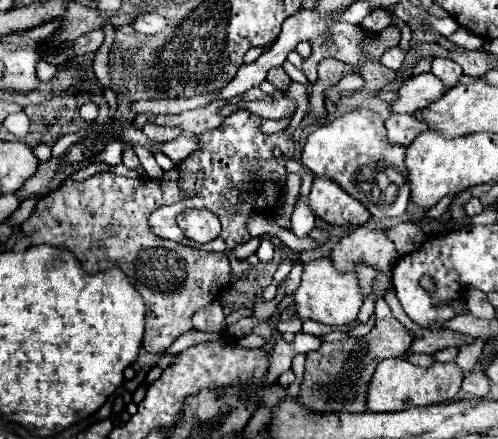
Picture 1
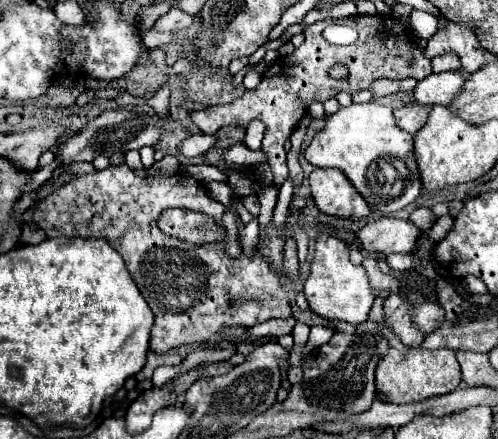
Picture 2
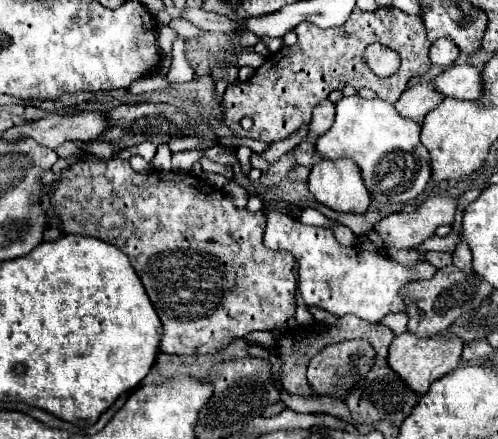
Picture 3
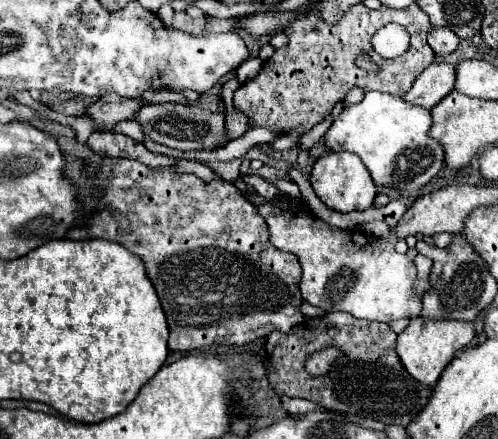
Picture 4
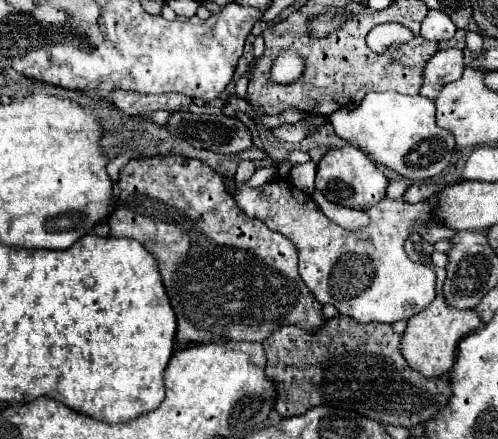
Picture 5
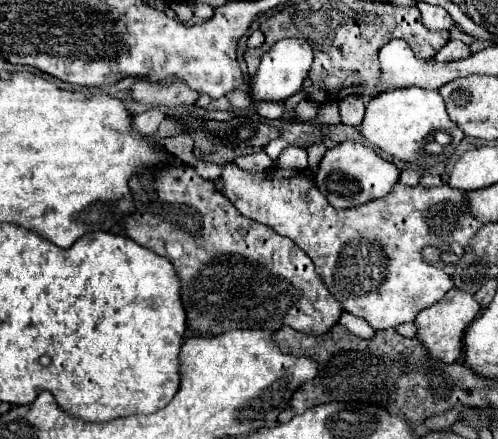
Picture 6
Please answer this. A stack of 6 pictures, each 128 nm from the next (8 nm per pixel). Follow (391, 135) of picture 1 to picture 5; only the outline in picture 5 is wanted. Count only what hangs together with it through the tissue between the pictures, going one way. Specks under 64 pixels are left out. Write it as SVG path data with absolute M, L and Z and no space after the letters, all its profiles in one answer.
M446 48L446 50L438 50L428 64L424 66L424 84L420 88L420 96L428 98L428 100L436 100L438 92L450 84L462 78L464 72L464 54L462 50L456 48Z

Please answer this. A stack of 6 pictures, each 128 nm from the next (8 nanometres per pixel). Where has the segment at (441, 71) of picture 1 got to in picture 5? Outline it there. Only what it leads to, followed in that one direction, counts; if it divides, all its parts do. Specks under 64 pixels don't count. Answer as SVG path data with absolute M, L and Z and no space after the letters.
M434 10L428 12L420 28L420 36L432 42L452 40L454 34L456 34L456 26L452 24L452 20L448 20L448 16L444 16L442 12L434 12Z

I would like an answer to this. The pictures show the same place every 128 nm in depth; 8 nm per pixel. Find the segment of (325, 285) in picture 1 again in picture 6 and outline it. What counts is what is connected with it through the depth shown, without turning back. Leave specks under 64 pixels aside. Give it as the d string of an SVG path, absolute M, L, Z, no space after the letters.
M226 164L222 170L222 194L246 216L260 224L270 226L280 236L290 238L296 242L314 262L318 276L326 284L328 292L334 296L336 302L342 304L346 312L366 320L374 330L396 328L404 322L414 322L416 314L432 304L436 304L454 284L442 268L428 264L420 250L424 246L444 246L448 248L452 242L460 242L464 250L468 248L472 236L482 226L470 212L466 194L450 188L448 184L440 188L408 188L396 184L392 192L380 200L366 202L358 208L350 210L336 210L328 204L326 196L314 186L314 178L304 172L296 170L280 170L276 166L268 168L260 174L248 174L240 170L236 164Z

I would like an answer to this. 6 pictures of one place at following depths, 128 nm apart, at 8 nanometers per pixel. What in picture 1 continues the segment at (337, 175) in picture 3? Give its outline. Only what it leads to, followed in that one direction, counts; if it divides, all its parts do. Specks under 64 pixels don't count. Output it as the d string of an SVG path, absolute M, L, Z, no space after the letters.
M316 178L308 204L320 220L332 226L364 226L370 220L368 210L358 200L352 200L338 184L332 184L332 180Z

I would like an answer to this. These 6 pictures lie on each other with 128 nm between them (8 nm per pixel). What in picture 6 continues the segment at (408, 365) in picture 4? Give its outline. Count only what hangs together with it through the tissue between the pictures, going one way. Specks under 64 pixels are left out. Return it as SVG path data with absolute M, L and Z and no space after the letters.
M448 290L446 296L436 302L434 306L422 310L414 324L416 324L416 338L422 342L422 346L428 350L428 356L444 362L444 364L452 364L460 358L460 350L462 350L462 336L468 328L468 324L480 314L480 306L474 300L474 296L468 296L460 290Z

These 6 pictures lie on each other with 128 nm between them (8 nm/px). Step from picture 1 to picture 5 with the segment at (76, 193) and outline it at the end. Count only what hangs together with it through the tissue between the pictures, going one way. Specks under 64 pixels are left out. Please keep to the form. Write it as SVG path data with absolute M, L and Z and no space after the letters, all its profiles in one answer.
M178 154L132 158L120 170L118 188L116 208L108 216L110 236L134 238L156 258L166 294L176 314L176 342L262 342L288 324L300 326L308 332L314 332L324 324L326 318L320 312L322 304L314 300L298 274L296 246L288 238L270 230L262 220L248 218L226 190L224 178L210 166Z

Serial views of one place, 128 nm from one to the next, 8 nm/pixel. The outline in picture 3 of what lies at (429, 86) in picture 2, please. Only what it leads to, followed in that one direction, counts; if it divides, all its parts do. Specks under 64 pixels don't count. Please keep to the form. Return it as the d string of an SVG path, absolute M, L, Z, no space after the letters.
M454 64L432 80L432 86L446 98L478 100L482 92L480 70L472 64Z

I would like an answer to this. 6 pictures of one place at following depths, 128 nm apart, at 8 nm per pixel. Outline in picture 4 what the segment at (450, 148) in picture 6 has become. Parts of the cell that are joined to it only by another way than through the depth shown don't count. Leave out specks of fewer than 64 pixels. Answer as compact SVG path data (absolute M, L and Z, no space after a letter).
M366 92L364 100L346 106L324 134L324 144L332 152L354 152L366 164L378 188L396 188L400 192L416 192L426 186L444 164L444 150L428 136L430 112L412 108L402 98L382 92Z

